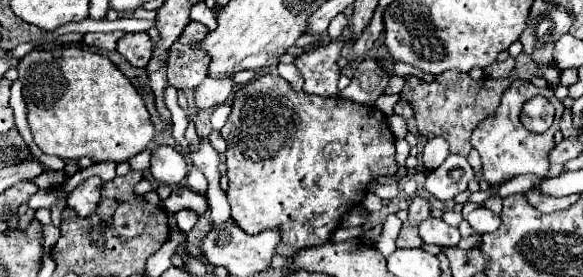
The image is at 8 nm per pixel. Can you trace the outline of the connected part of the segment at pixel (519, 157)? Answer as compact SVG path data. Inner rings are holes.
M516 80L512 82L512 86L504 92L502 102L498 106L498 110L488 116L484 122L480 122L476 126L476 130L472 132L472 148L476 148L482 156L482 166L484 166L484 176L490 184L498 184L502 178L506 176L518 176L518 174L538 174L538 176L546 176L548 174L548 152L554 146L554 132L559 129L560 118L564 112L562 102L554 96L552 88L536 88L532 82L528 80ZM534 96L546 96L555 108L555 117L550 130L546 130L544 134L534 134L528 132L522 122L520 122L520 110L522 106L534 98Z

